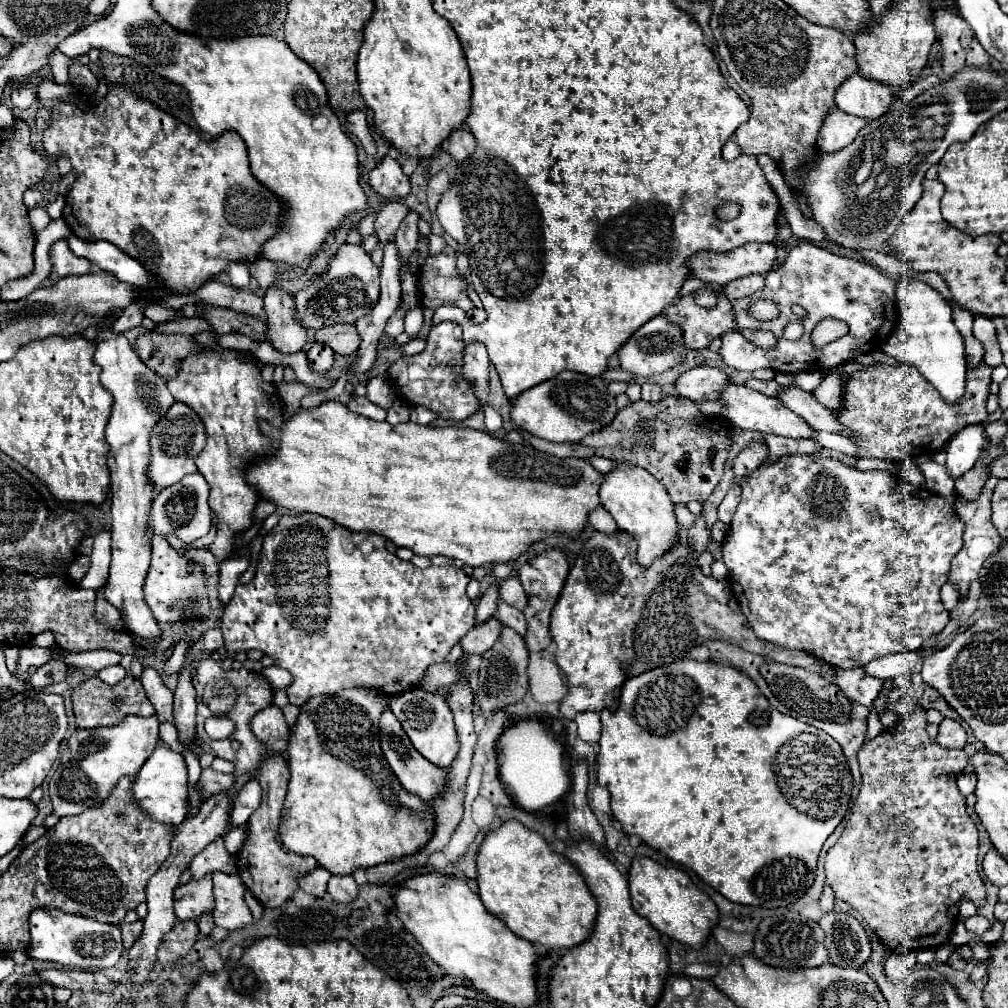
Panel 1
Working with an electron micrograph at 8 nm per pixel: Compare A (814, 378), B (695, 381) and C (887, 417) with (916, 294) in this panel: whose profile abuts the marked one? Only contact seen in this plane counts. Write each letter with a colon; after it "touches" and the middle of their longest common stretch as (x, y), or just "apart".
A: apart
B: apart
C: touches (935, 387)

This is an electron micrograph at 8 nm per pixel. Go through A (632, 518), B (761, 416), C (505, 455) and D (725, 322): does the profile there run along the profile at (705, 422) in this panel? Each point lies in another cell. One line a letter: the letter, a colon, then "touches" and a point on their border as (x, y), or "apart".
A: touches (652, 475)
B: touches (727, 421)
C: touches (552, 453)
D: apart

